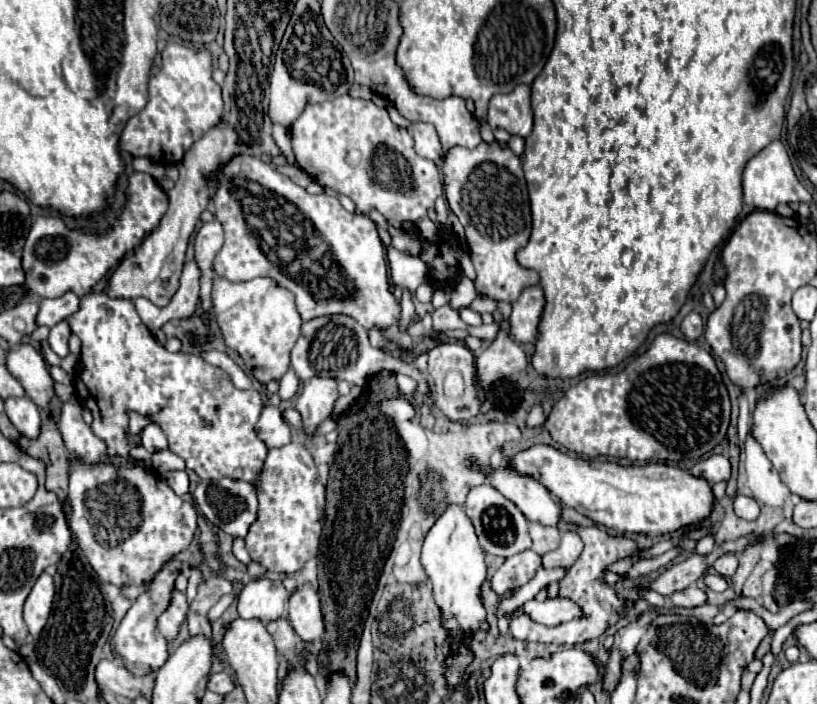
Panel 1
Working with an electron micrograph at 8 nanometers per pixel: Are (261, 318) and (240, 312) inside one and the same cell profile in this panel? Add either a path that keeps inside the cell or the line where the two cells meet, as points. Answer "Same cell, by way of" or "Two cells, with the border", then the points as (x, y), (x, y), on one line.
Same cell, by way of (253, 328)

